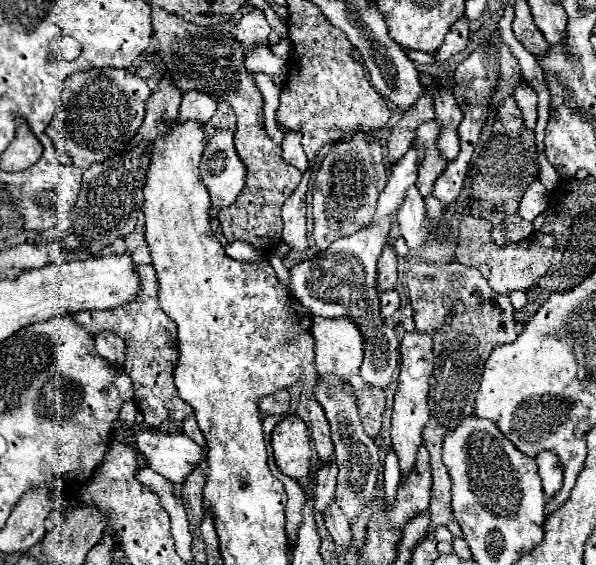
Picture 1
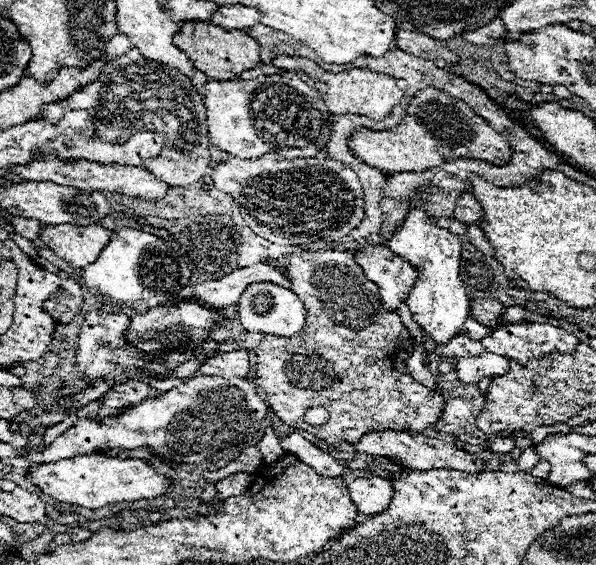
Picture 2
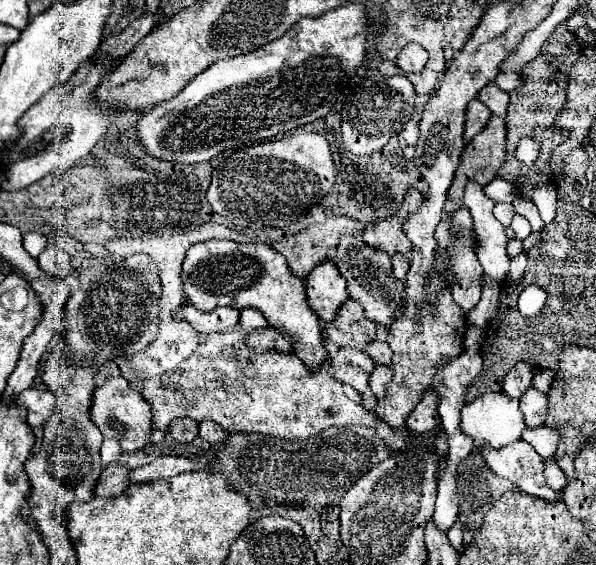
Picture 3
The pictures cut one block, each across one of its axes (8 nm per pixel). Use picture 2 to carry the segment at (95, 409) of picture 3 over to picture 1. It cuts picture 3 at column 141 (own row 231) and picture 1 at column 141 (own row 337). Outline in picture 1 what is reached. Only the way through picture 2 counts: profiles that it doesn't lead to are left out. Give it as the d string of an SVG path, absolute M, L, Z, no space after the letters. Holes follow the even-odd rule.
M146 428L136 432L134 438L146 464L174 484L182 484L202 458L202 448L182 432L162 434Z

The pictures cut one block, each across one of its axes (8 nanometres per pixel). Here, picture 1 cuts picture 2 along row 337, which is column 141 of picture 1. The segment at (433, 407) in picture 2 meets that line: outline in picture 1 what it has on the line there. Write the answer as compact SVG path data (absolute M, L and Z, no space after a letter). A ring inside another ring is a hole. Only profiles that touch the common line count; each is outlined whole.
M140 264L138 274L142 278L142 292L138 300L124 304L114 310L104 312L78 312L72 314L72 318L90 334L96 334L100 330L112 330L126 342L126 360L124 370L134 380L134 402L144 414L144 422L150 428L158 428L166 418L184 420L192 414L192 408L178 396L174 380L172 380L172 368L176 368L176 322L162 312L158 302L158 280L156 270L152 264Z

